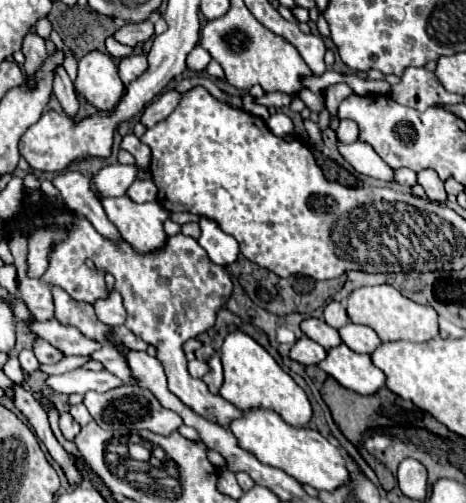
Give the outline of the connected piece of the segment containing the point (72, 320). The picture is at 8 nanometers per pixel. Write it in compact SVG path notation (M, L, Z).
M49 286L53 304L55 304L55 320L63 326L75 326L85 338L107 338L111 334L111 326L97 320L93 306L87 302L75 302L65 290L59 286Z

